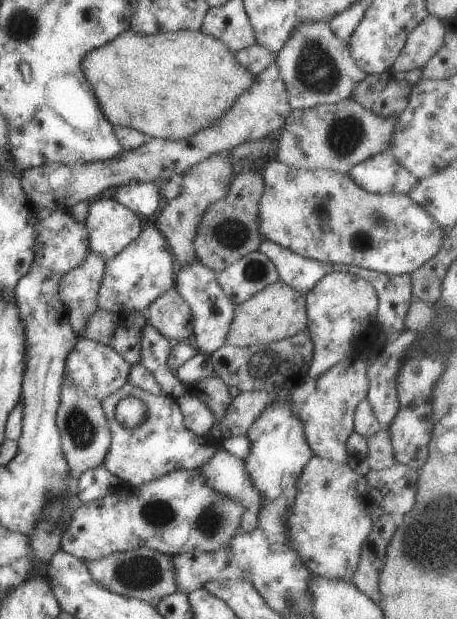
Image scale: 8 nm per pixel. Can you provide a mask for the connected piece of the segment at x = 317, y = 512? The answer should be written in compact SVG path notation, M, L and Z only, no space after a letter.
M313 455L305 464L296 483L295 501L292 510L288 512L286 526L291 545L299 552L313 575L353 583L362 543L371 533L372 513L378 507L378 501L372 501L367 493L365 477L347 463L340 464Z

